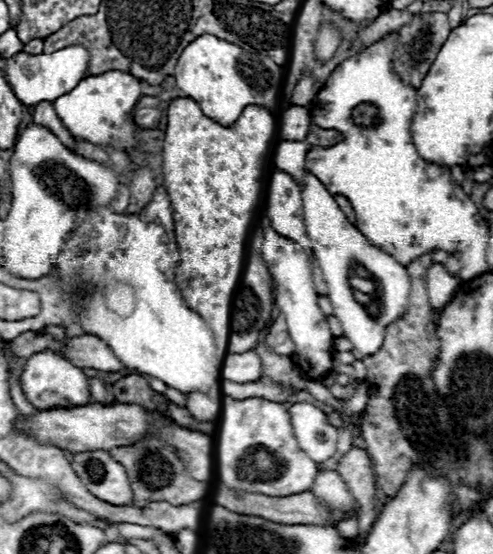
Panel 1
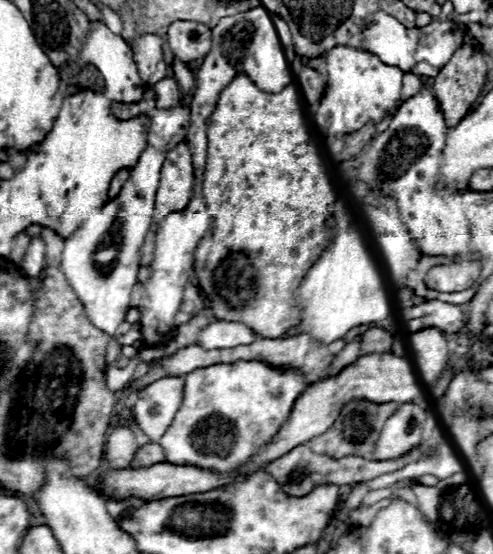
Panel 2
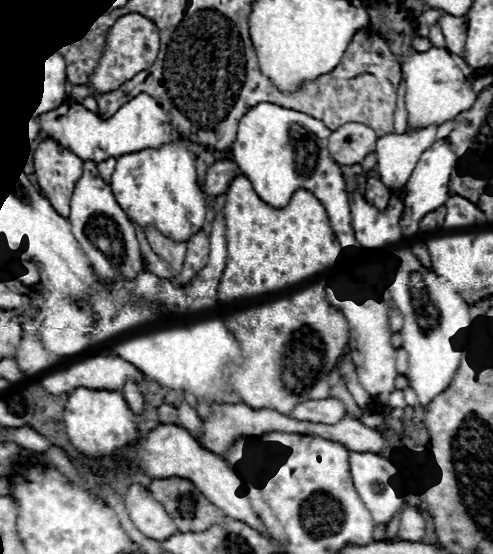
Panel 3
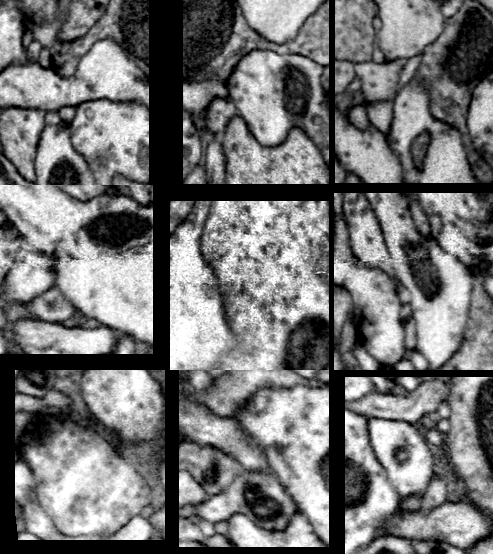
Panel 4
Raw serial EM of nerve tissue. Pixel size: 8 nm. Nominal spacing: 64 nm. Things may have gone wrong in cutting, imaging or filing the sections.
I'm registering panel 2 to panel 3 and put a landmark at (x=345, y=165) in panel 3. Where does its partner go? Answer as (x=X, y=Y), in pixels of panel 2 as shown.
(x=197, y=60)

